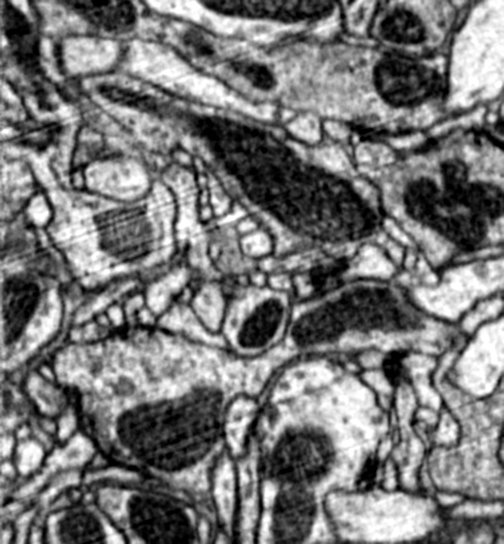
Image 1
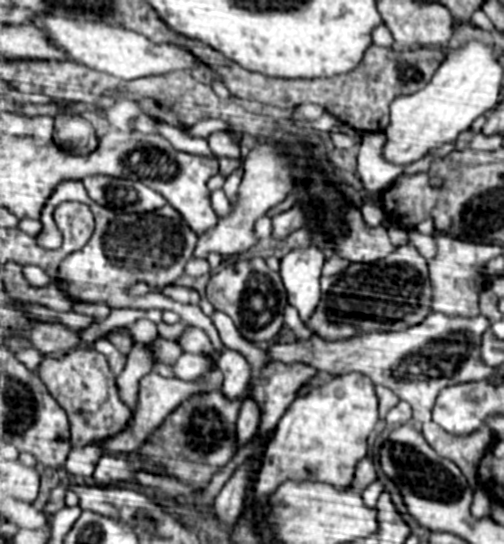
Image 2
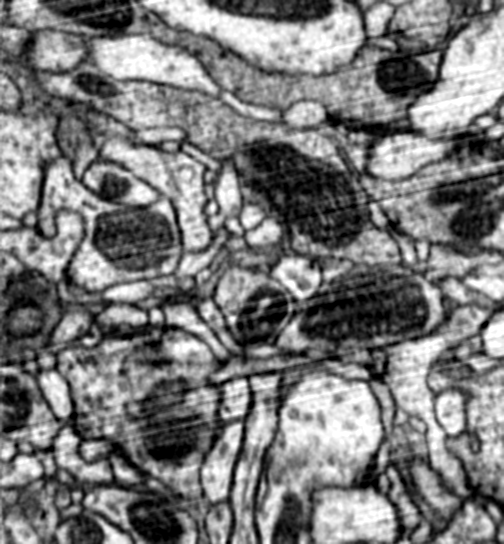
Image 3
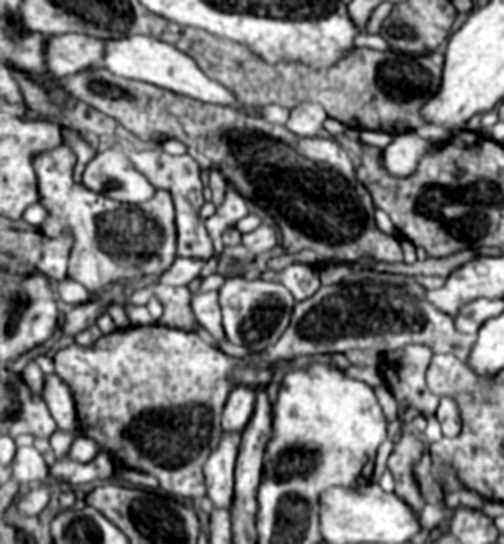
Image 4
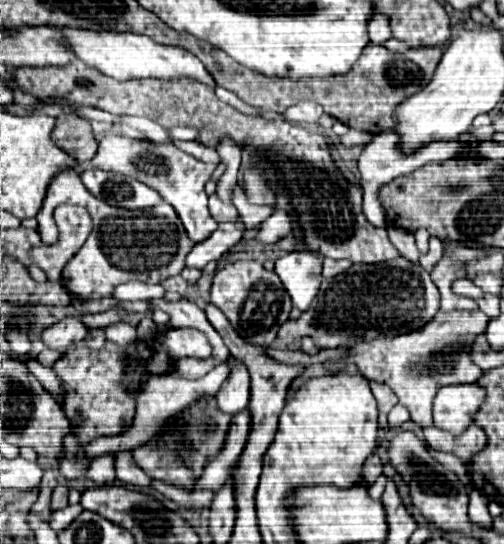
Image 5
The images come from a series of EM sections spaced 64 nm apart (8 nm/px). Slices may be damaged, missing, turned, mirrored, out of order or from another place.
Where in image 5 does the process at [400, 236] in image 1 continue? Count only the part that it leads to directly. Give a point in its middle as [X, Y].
[381, 162]

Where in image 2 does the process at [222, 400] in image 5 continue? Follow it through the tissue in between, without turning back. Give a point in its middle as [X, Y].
[237, 373]

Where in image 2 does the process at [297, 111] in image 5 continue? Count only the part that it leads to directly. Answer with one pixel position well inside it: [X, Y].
[310, 112]

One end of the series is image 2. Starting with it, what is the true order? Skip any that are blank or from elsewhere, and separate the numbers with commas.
2, 5, 3, 4, 1

